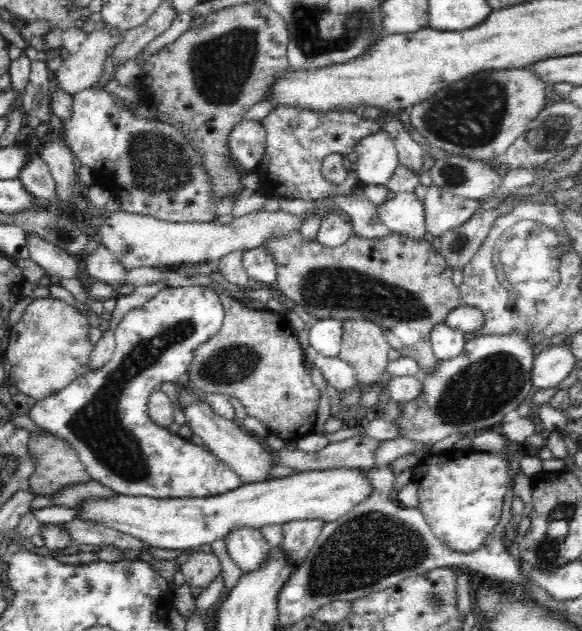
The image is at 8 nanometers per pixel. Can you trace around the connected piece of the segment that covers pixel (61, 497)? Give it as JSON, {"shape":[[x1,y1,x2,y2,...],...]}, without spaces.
{"shape":[[90,480,86,483,72,483,72,485,64,485,52,493,52,495,39,495,31,503,31,509,42,509,43,507,65,506,74,508,77,504,89,497,110,497,114,491,109,487,104,487,98,481]]}

